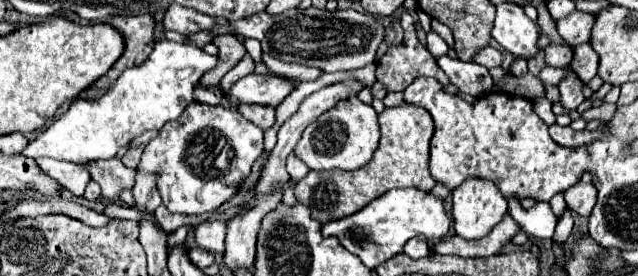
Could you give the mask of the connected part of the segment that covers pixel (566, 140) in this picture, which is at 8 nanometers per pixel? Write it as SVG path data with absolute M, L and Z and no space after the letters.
M557 123L549 127L551 139L561 147L581 147L603 137L603 129L597 131L573 131L571 127L559 127Z

